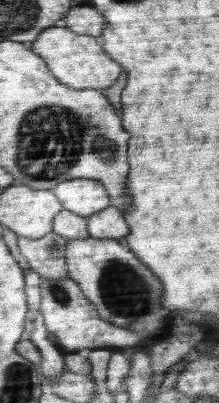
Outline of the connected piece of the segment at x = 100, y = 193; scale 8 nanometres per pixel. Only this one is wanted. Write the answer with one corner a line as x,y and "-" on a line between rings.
70,179
60,182
53,191
63,204
63,209
86,218
112,205
107,189
94,179

